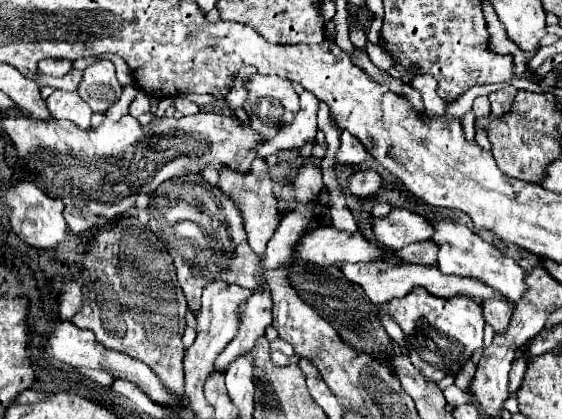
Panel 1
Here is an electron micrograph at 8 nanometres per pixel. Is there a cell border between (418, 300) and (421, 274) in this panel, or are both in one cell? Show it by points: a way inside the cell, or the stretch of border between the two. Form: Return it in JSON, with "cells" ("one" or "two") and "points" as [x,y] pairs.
{"cells":"two","points":[[386,305],[393,299],[405,297],[407,293],[412,292],[416,288],[423,288],[426,292],[431,293],[431,295],[445,299],[459,296]]}

